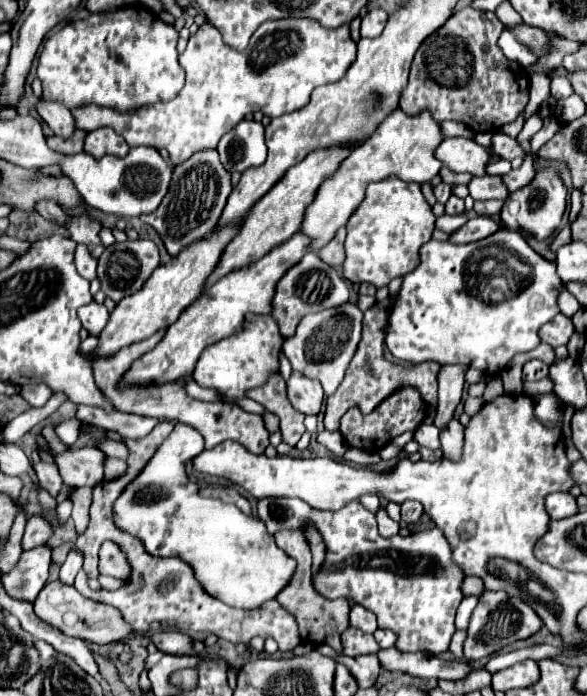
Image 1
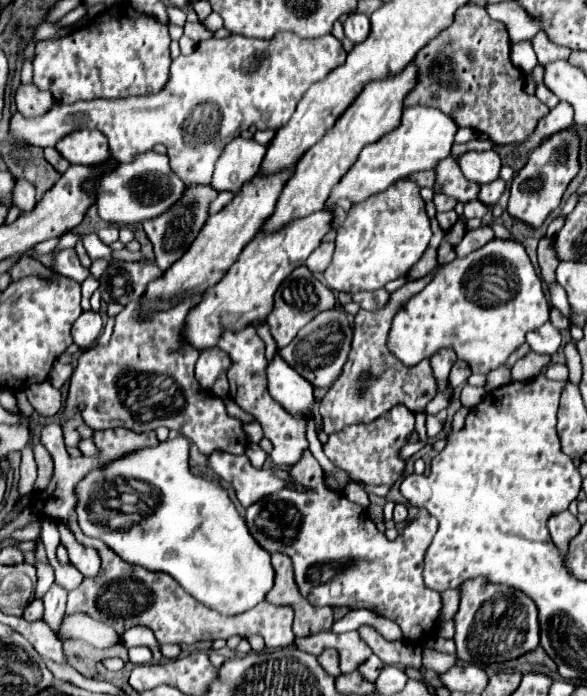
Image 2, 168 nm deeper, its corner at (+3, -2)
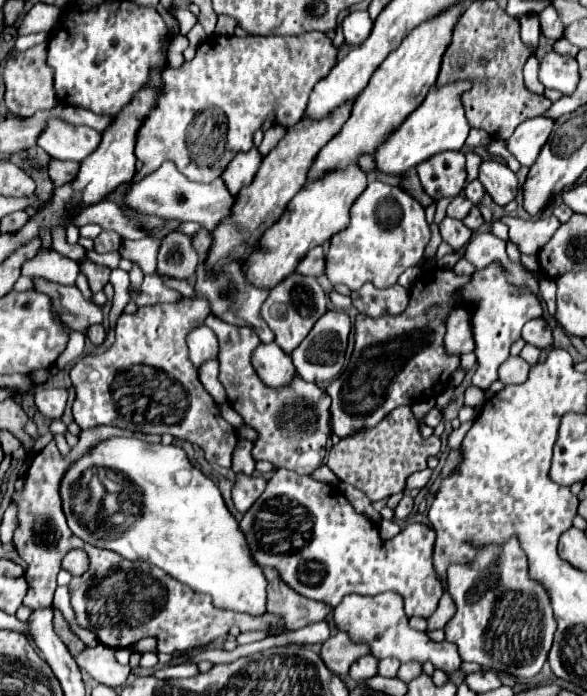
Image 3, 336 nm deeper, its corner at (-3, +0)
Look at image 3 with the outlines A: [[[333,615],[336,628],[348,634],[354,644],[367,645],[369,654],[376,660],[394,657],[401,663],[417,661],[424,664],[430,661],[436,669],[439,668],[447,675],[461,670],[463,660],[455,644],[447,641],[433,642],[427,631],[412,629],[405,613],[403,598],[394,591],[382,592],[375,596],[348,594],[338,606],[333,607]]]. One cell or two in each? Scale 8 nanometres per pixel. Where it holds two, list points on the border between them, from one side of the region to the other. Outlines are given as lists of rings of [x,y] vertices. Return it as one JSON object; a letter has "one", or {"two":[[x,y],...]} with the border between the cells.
{"A":"one"}

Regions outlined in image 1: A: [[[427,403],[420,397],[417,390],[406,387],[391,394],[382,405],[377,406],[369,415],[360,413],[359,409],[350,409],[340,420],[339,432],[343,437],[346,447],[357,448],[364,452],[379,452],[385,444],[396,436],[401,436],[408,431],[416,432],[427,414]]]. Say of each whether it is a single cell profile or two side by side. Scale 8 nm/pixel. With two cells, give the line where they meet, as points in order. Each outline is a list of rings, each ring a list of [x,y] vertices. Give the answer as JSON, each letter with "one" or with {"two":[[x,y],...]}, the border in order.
{"A":"one"}

